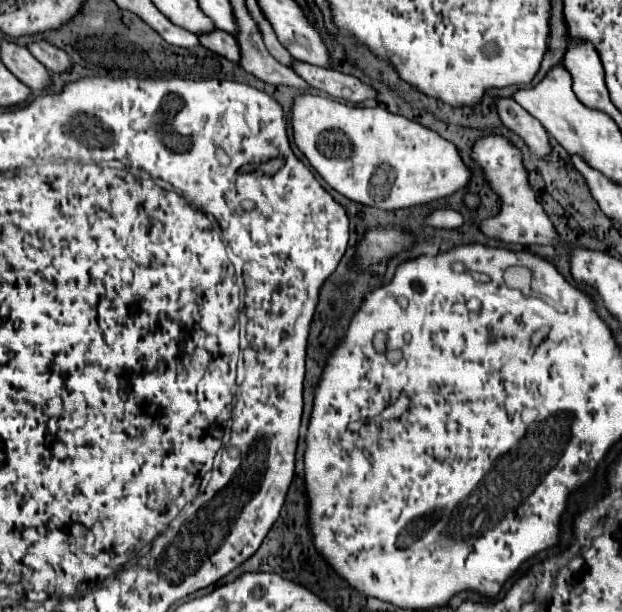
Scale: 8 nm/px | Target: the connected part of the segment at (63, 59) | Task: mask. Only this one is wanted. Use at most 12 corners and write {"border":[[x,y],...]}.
{"border":[[34,42],[32,56],[50,72],[72,70],[72,60],[64,50]]}

